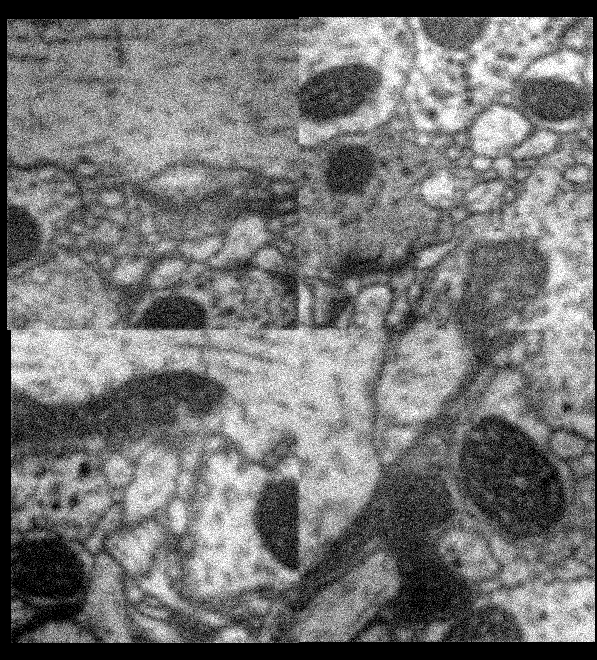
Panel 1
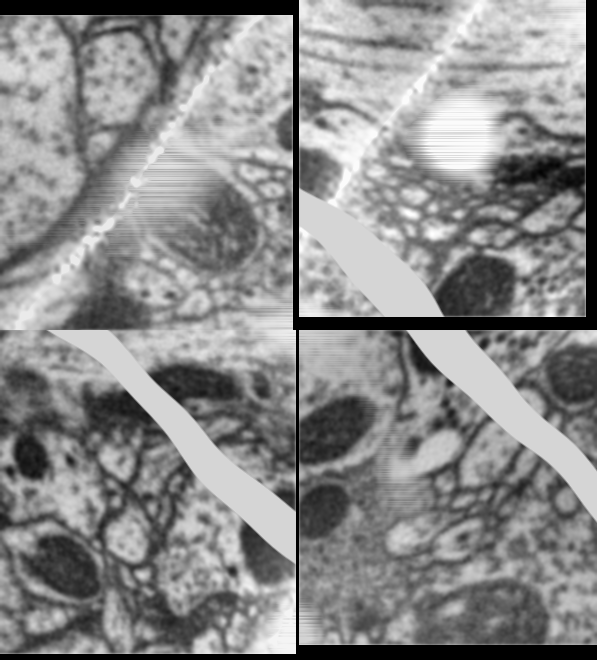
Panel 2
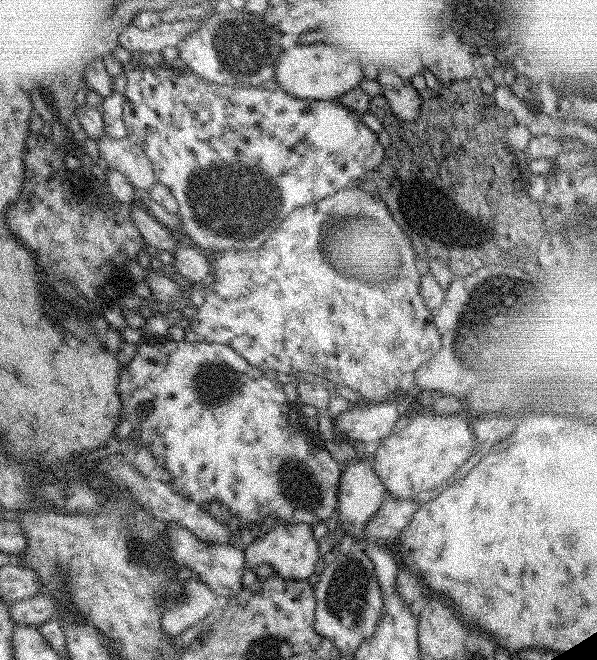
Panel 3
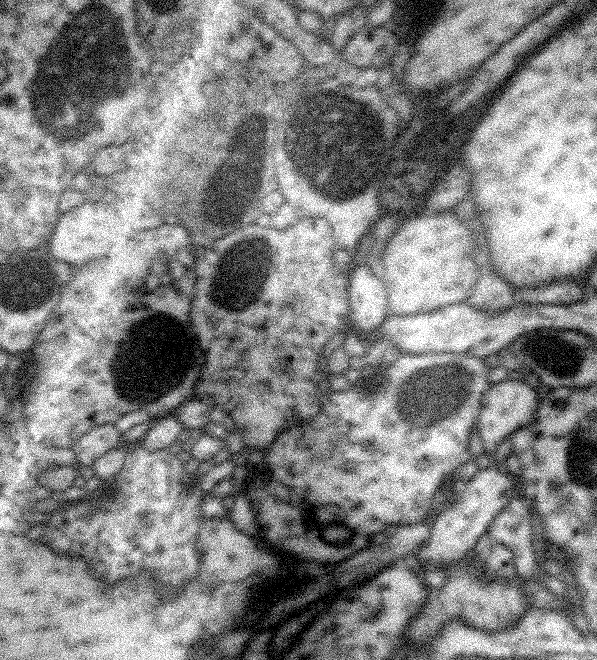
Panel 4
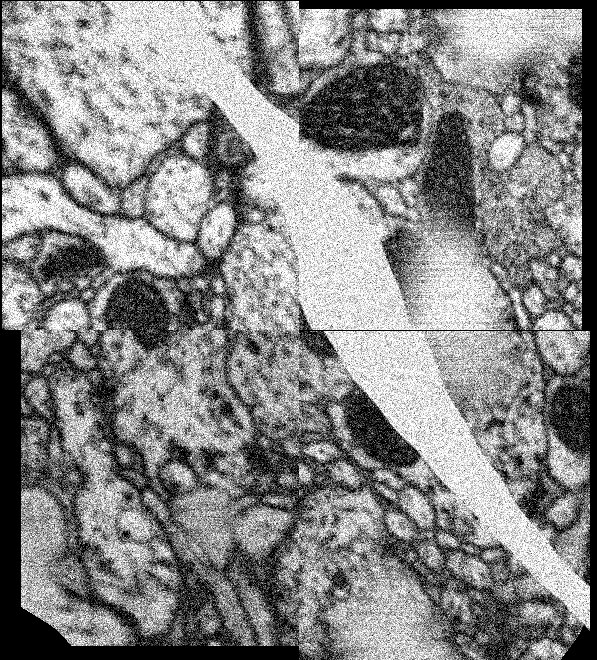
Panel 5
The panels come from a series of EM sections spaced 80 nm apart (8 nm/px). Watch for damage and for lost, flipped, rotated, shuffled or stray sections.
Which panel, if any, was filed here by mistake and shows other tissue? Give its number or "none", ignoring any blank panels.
none

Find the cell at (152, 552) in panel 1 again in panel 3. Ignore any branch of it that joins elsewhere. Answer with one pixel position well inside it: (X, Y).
(293, 551)

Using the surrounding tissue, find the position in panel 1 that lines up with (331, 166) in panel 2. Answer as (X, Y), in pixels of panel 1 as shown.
(23, 226)

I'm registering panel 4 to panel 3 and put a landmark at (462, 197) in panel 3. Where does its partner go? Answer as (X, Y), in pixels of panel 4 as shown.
(221, 158)

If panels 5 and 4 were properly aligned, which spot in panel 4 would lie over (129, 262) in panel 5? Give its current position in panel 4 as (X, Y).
(468, 341)

